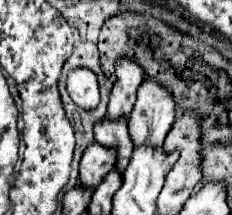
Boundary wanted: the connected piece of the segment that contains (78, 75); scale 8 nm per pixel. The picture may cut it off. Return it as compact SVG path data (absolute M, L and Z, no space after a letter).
M74 69L68 75L68 95L80 109L96 109L100 103L100 91L96 75L88 69Z

